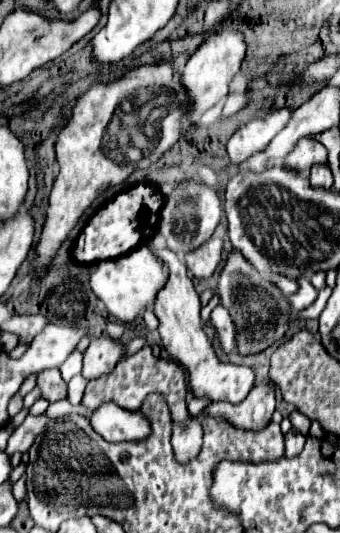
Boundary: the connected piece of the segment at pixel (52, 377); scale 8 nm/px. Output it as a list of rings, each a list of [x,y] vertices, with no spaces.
[[[42,370],[38,374],[38,388],[42,390],[42,398],[56,402],[66,396],[66,384],[60,378],[60,370]]]

